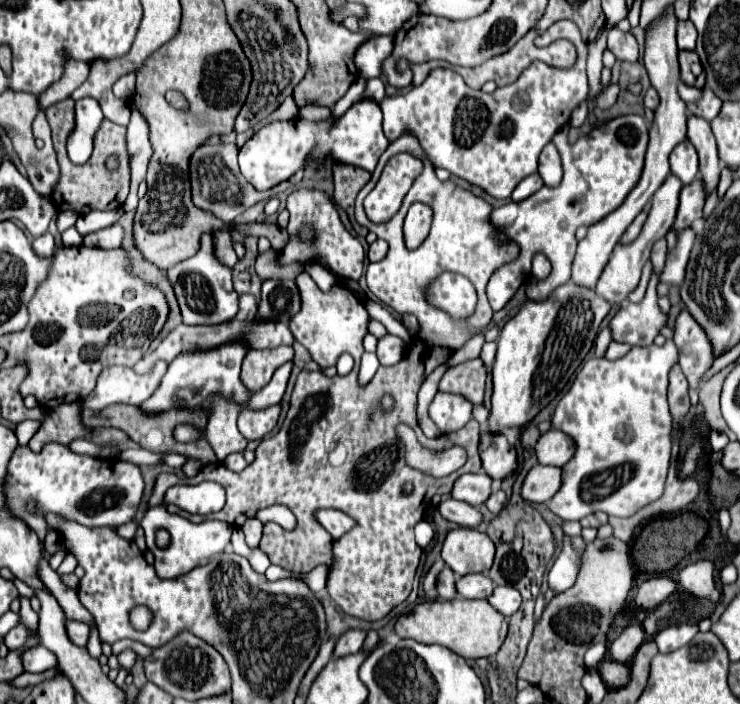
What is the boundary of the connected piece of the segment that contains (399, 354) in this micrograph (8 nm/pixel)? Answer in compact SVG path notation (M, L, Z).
M387 334L387 336L377 340L377 352L375 354L377 354L381 366L397 364L403 358L403 352L405 352L405 344L399 336Z

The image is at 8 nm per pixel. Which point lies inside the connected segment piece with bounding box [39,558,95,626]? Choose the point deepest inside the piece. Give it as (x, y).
(67, 597)

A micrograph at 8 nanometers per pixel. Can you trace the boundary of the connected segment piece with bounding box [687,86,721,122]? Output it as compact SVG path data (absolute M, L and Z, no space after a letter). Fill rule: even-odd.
M705 86L701 90L701 98L697 102L687 104L687 110L691 114L697 114L697 116L701 116L701 118L711 122L719 114L719 110L721 110L721 100L715 94L711 94L711 90Z

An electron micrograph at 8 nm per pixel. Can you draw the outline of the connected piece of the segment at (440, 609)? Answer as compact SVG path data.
M455 596L451 600L433 600L417 604L409 614L403 614L395 622L395 634L399 638L411 638L421 644L439 644L463 658L487 658L499 650L507 636L507 620L495 612L487 600L469 600Z

